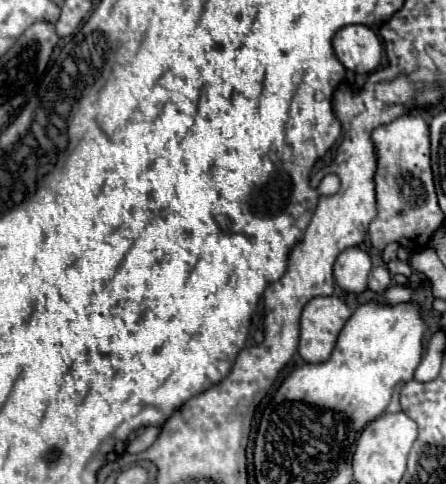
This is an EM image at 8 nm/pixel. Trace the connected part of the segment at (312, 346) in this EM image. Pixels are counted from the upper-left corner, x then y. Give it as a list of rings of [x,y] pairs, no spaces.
[[[314,297],[306,303],[300,319],[298,353],[308,363],[322,363],[330,357],[336,337],[352,311],[338,297]]]

